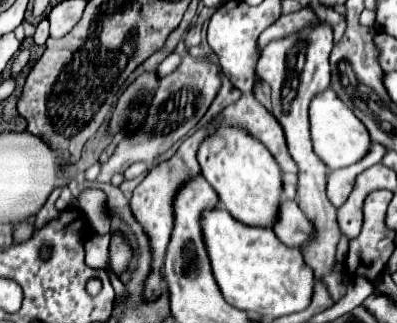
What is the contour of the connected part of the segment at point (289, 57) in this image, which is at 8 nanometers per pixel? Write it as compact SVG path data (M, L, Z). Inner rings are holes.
M321 21L319 27L303 29L301 33L289 35L287 39L271 41L269 47L261 53L261 59L257 61L257 73L269 83L273 89L271 101L273 109L271 113L279 117L279 123L283 123L285 135L287 135L287 147L291 151L293 161L299 167L299 181L297 181L297 195L299 195L299 207L301 211L315 223L315 229L319 231L319 239L307 247L303 257L307 259L307 265L315 271L317 279L323 279L329 287L329 293L335 301L339 301L345 295L345 283L343 277L333 271L335 263L335 247L341 237L339 225L337 225L337 209L325 195L325 183L327 183L327 167L321 163L321 159L315 155L311 147L309 137L309 105L313 97L323 93L329 87L329 53L333 49L333 31Z

